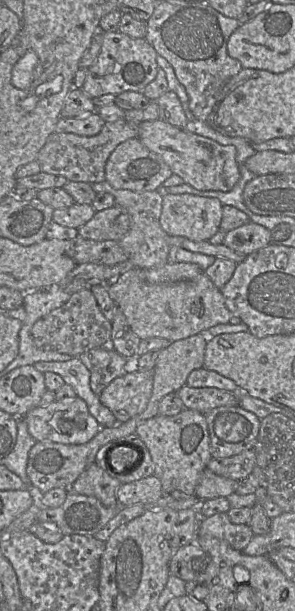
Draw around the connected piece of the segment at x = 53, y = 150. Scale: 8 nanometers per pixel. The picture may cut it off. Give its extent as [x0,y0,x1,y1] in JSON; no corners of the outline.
[36,100,158,184]

